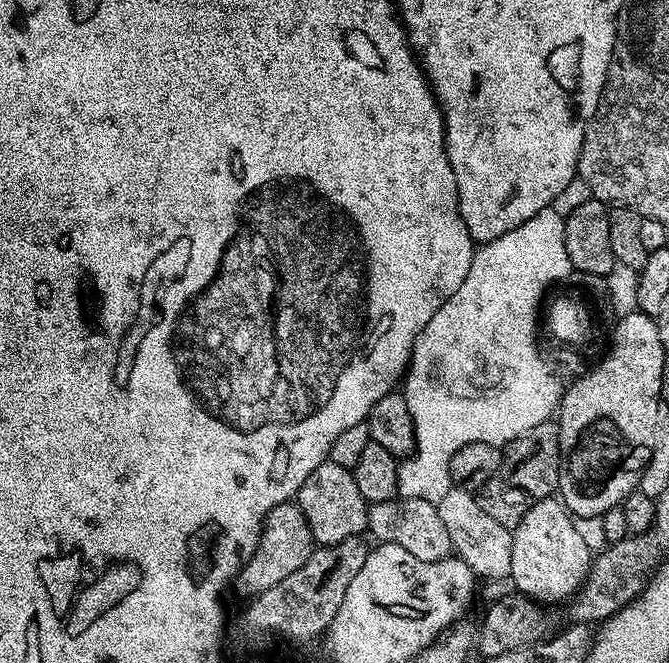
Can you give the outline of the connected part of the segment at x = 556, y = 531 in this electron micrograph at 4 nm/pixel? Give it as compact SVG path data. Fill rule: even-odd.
M536 498L529 503L526 514L522 514L522 522L511 529L510 580L516 583L515 591L519 595L543 605L567 601L579 592L581 584L588 578L594 552L588 549L575 523L579 524L559 499Z

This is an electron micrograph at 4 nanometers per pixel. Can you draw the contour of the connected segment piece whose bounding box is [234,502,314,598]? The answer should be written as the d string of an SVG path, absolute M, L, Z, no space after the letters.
M289 502L274 506L264 516L264 524L260 528L260 541L252 557L240 567L240 574L234 581L234 589L243 598L251 598L262 594L262 590L270 590L270 586L278 586L282 578L290 578L294 570L299 570L310 558L314 541L312 531L306 522L306 514L302 514L299 504Z

